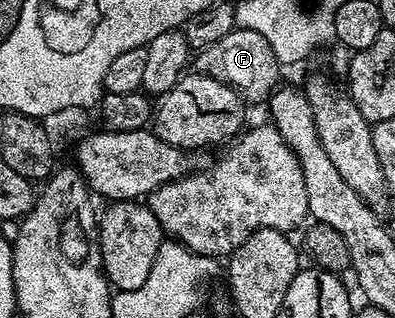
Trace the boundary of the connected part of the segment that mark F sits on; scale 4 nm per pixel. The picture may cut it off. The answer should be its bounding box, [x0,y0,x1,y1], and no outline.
[192,27,283,106]

